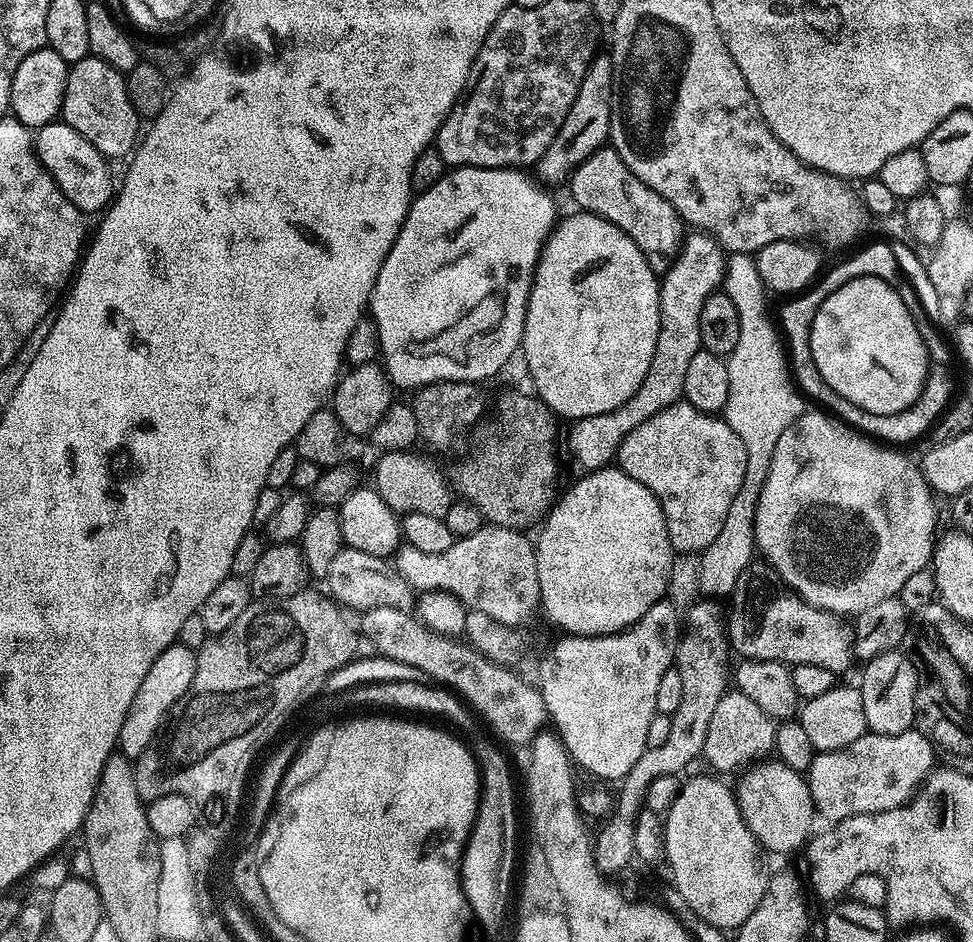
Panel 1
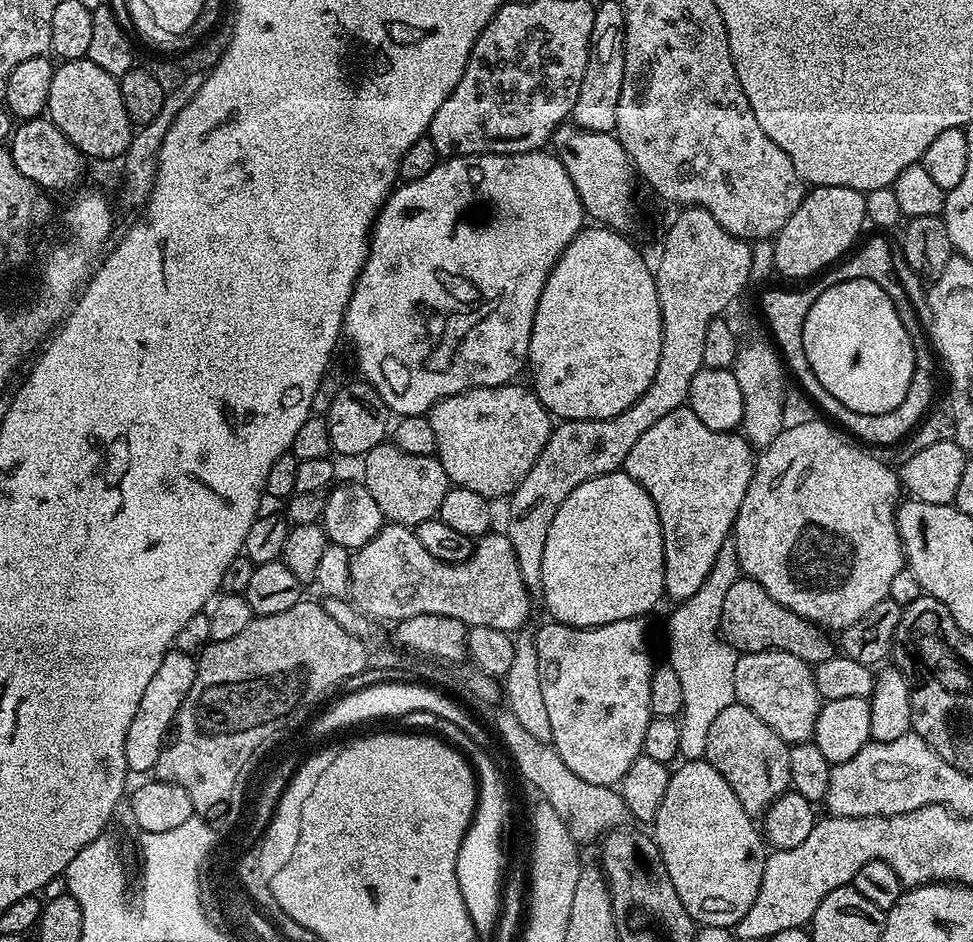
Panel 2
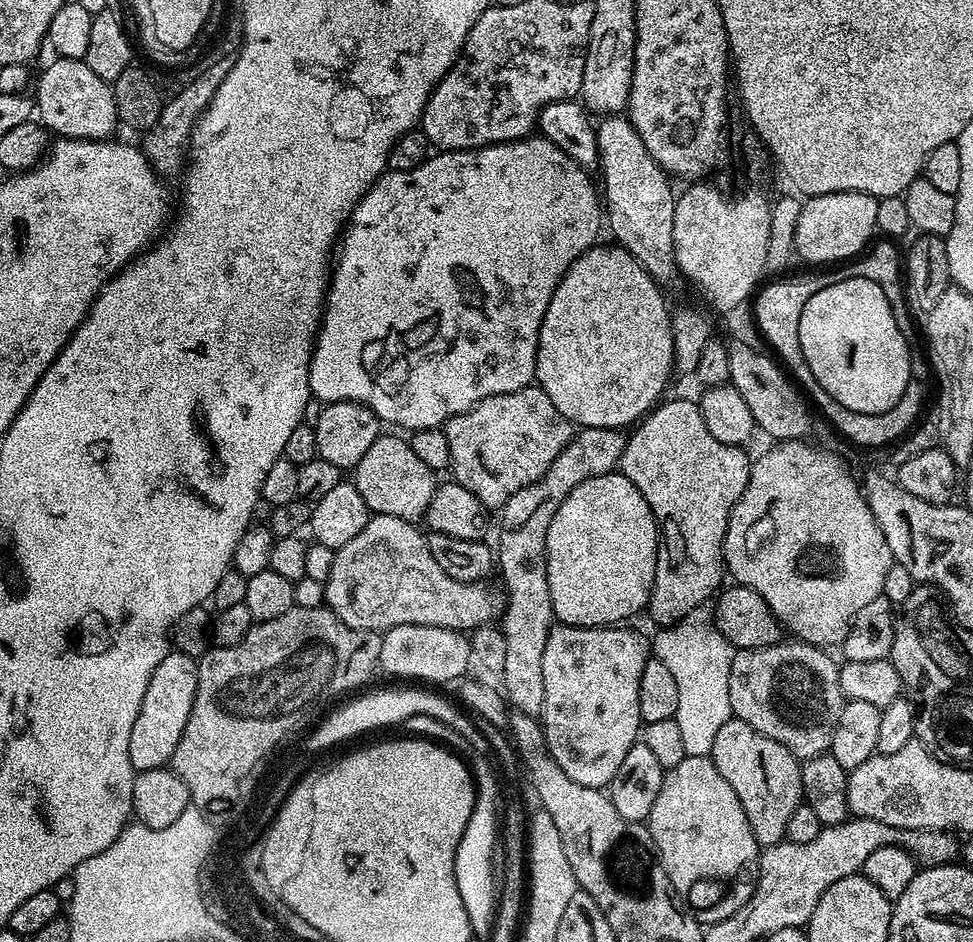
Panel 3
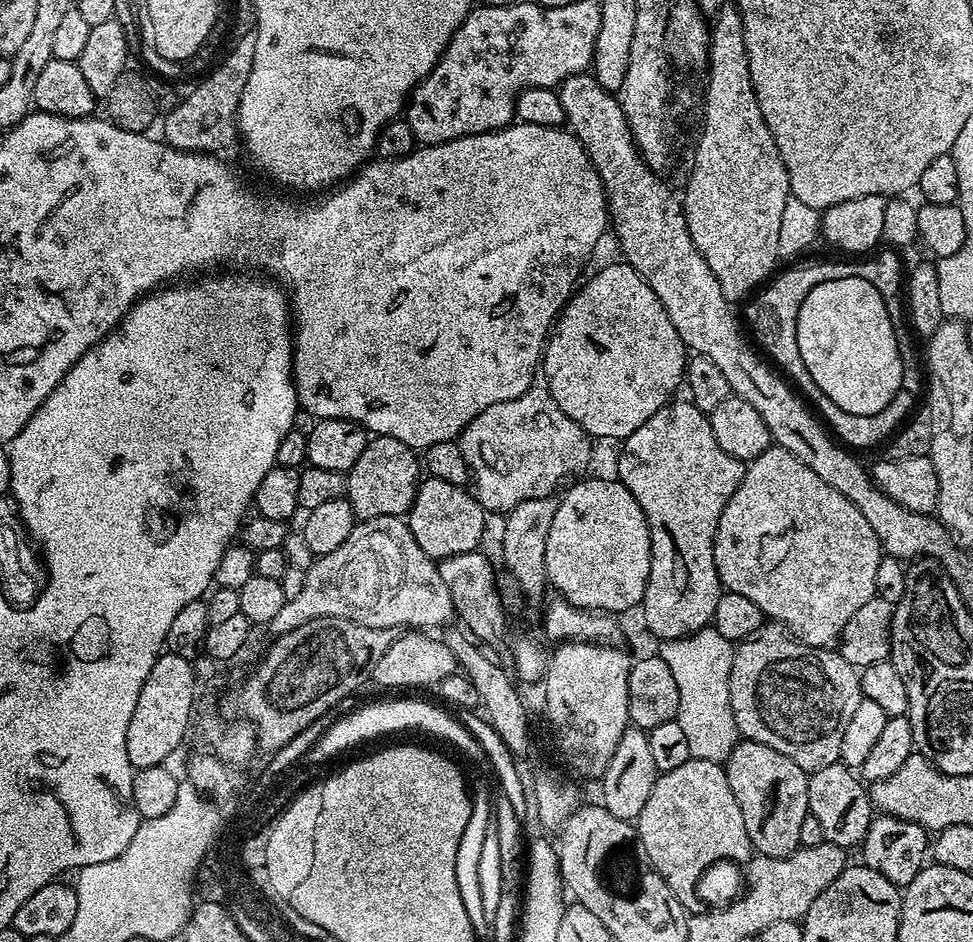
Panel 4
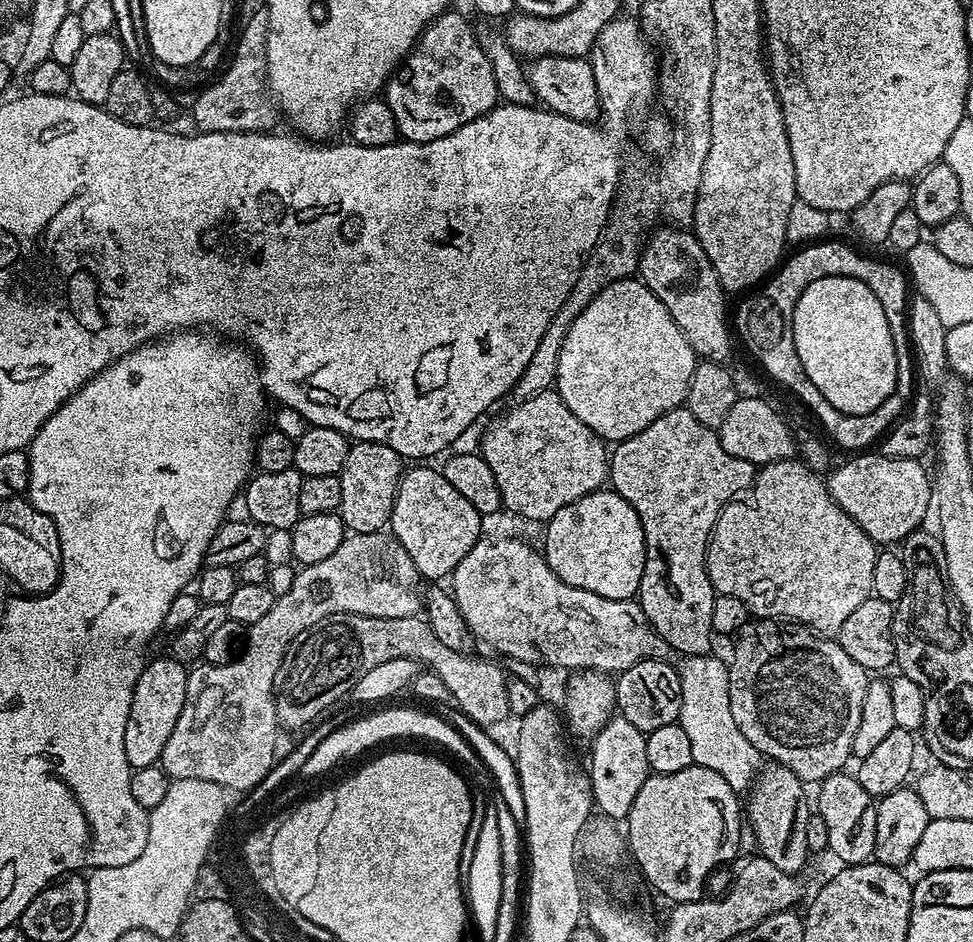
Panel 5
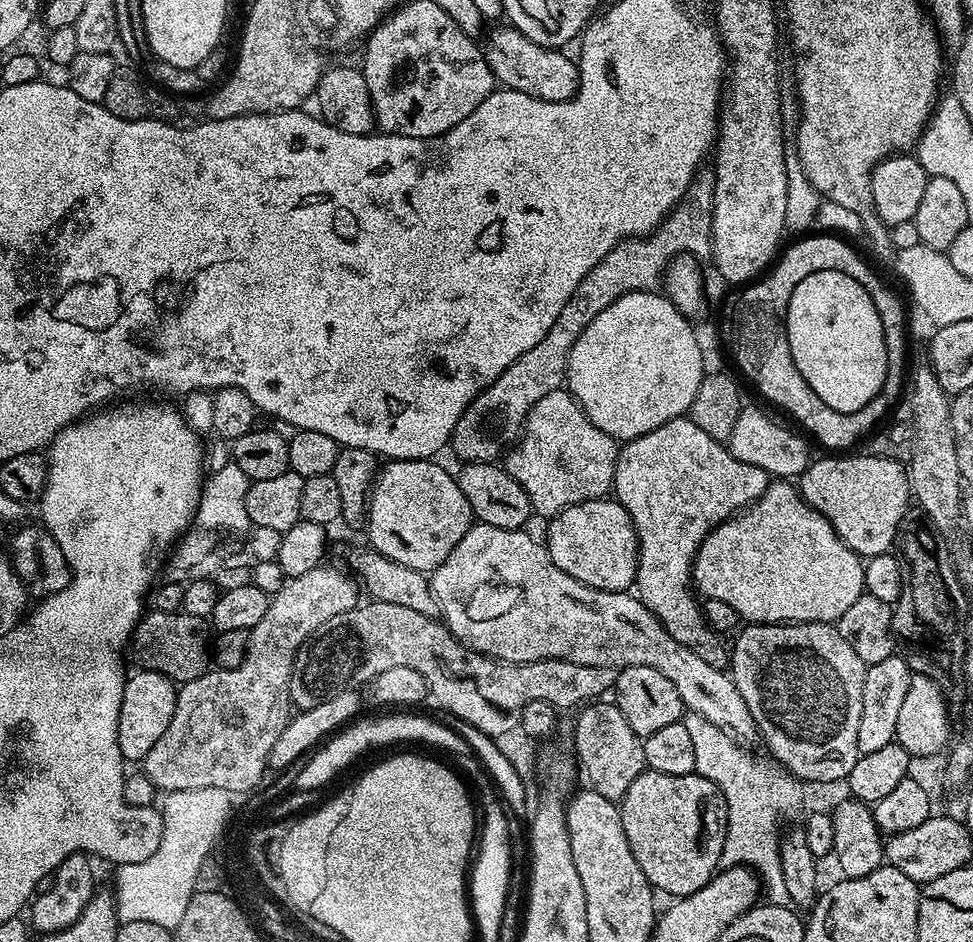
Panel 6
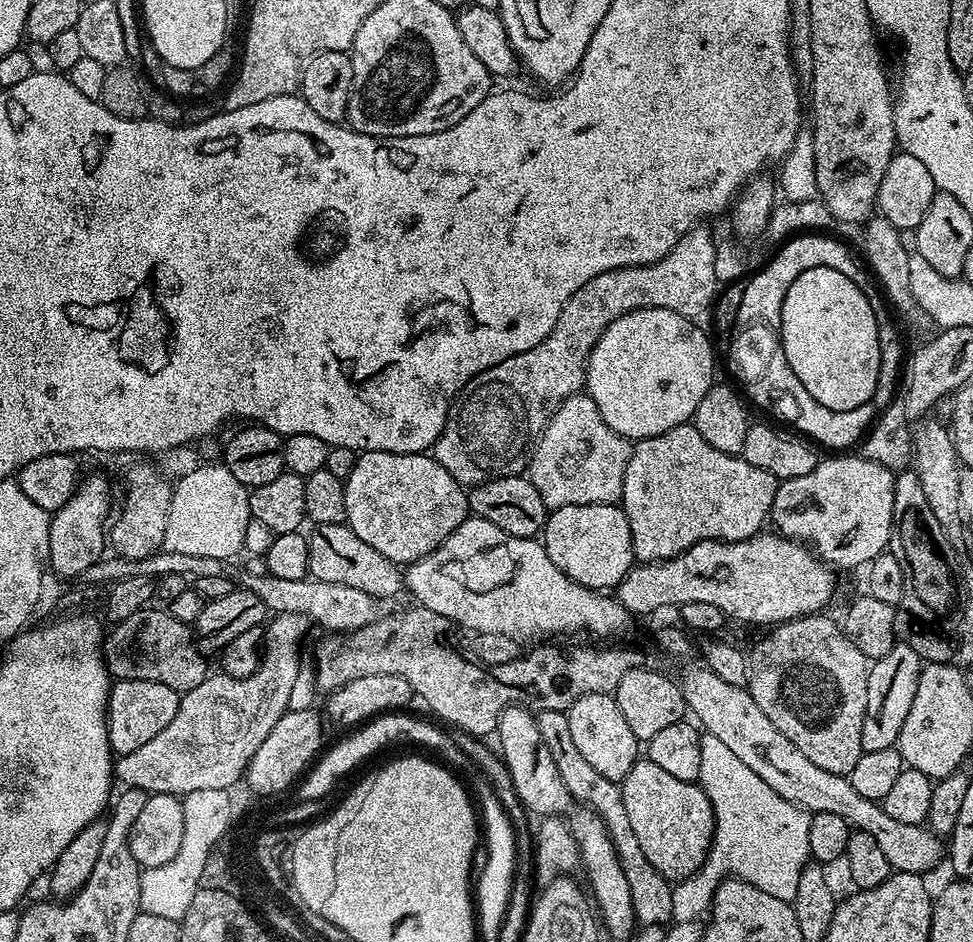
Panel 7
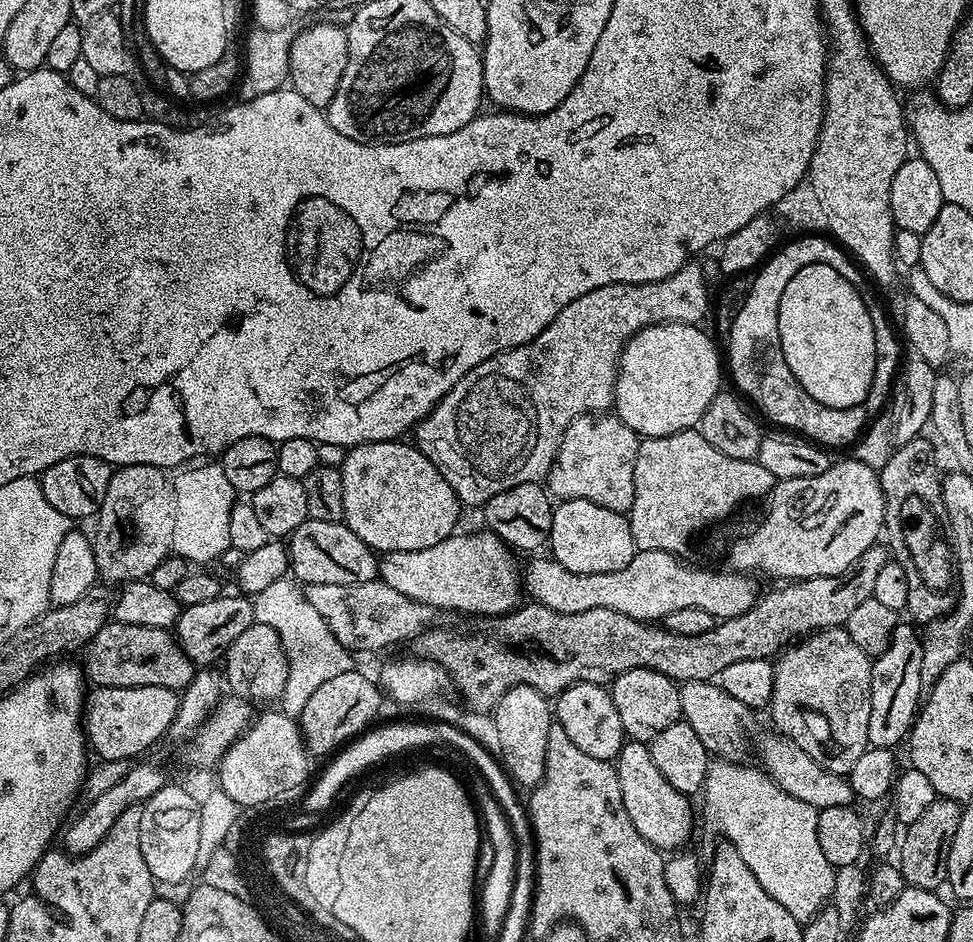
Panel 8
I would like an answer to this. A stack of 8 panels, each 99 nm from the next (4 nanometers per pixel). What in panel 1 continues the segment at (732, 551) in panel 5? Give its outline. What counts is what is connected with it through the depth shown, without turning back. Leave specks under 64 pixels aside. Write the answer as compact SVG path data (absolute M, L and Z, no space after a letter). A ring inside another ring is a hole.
M824 410L801 412L798 419L786 430L782 430L782 438L778 438L778 446L774 446L774 458L770 458L770 470L762 490L758 494L758 502L754 510L754 538L756 539L756 552L766 561L769 568L780 577L781 581L792 591L797 592L810 606L833 612L845 618L855 618L862 614L862 610L870 610L877 602L882 602L891 596L899 596L902 586L914 574L925 571L932 562L932 550L936 547L938 531L936 523L940 520L940 512L936 509L937 493L924 480L919 467L912 464L903 456L903 451L892 446L885 446L871 436L856 431L851 424L829 414Z

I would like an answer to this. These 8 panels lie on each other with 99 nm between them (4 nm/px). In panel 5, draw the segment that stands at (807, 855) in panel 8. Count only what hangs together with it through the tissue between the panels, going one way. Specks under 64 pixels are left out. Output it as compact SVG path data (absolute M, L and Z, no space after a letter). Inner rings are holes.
M716 654L690 656L683 663L678 668L682 682L682 710L678 722L690 737L692 762L722 774L738 794L747 793L761 771L762 753L738 730L738 722L734 722L728 693L728 665Z

